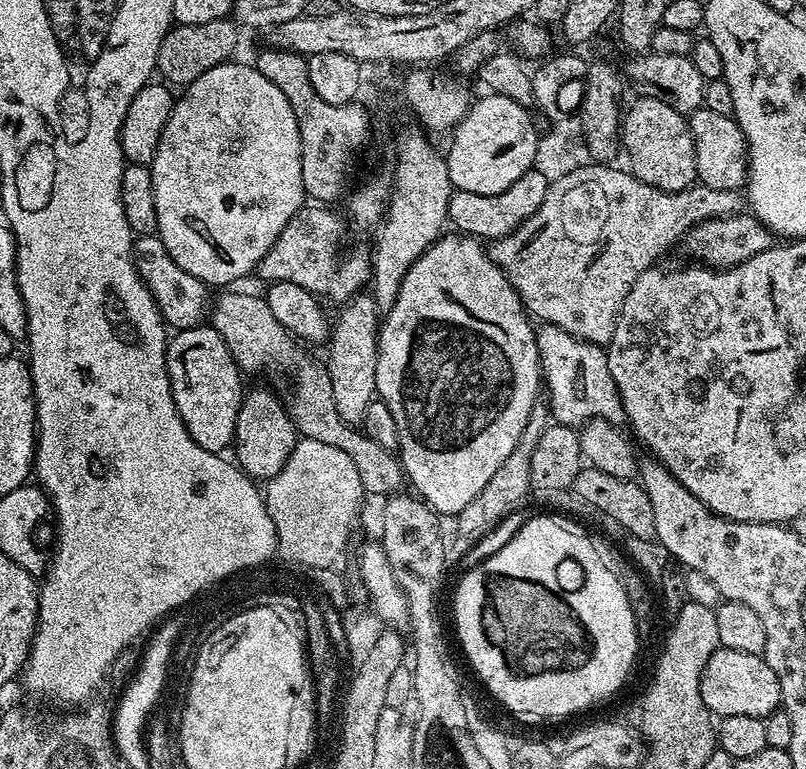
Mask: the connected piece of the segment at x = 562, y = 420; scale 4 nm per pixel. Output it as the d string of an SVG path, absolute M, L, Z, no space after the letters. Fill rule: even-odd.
M544 324L536 332L535 355L538 357L538 369L542 377L543 387L548 387L548 408L552 411L551 419L558 424L583 426L589 420L606 420L619 422L625 419L624 406L620 402L620 391L616 389L614 378L610 374L607 351L601 345L590 344L585 340L566 334L553 324Z

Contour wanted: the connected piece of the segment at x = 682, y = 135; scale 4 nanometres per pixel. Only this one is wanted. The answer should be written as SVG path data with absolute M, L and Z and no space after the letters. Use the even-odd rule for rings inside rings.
M641 95L639 99L626 108L619 126L618 144L622 156L624 154L628 159L627 171L641 184L654 186L663 192L677 192L692 187L696 180L696 155L685 117L667 100L661 100L658 96Z

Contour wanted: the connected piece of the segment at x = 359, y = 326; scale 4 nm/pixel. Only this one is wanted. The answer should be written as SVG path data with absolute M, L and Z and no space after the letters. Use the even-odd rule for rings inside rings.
M357 294L339 309L340 317L330 328L326 367L333 387L333 408L346 424L359 425L368 413L376 391L376 342L378 339L378 305L372 294Z

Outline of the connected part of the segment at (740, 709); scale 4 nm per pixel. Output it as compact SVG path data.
M719 647L708 659L700 679L702 702L717 717L746 714L764 720L781 707L780 683L763 656L742 654L742 650Z

